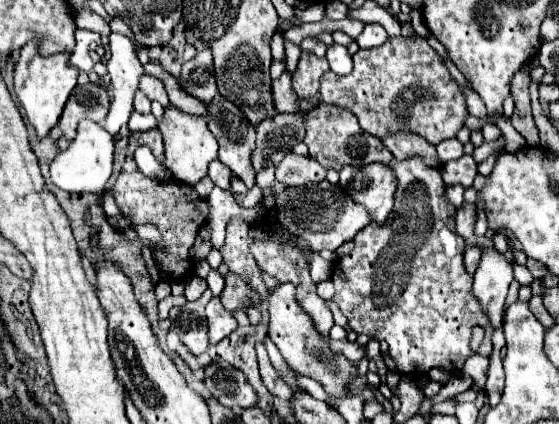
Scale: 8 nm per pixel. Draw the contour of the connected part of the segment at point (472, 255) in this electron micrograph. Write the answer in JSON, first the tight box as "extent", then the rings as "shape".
{"extent":[465,246,481,276],"shape":[[[469,246],[465,250],[465,268],[467,268],[469,276],[475,274],[477,266],[479,266],[479,260],[481,260],[481,248],[479,246]]]}

